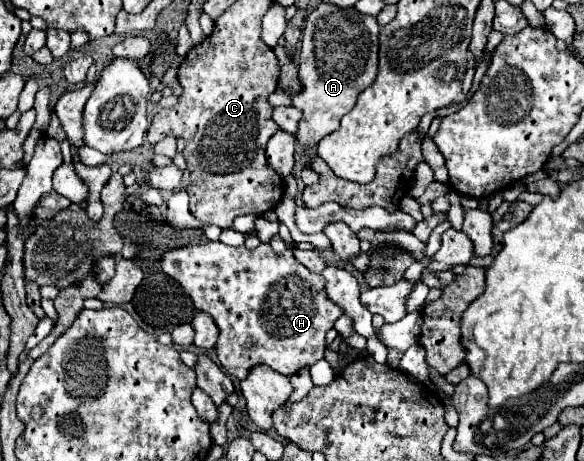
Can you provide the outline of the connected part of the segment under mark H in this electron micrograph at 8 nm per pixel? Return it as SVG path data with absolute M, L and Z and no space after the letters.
M222 242L184 246L162 256L162 270L182 284L186 294L194 300L196 310L208 312L214 318L220 330L216 344L218 360L222 368L238 380L244 380L256 364L266 364L286 376L296 374L302 366L312 366L324 356L326 332L342 316L342 308L332 304L324 292L324 278L302 266L290 250L276 254L270 244L260 244L254 250L244 246L234 248Z

